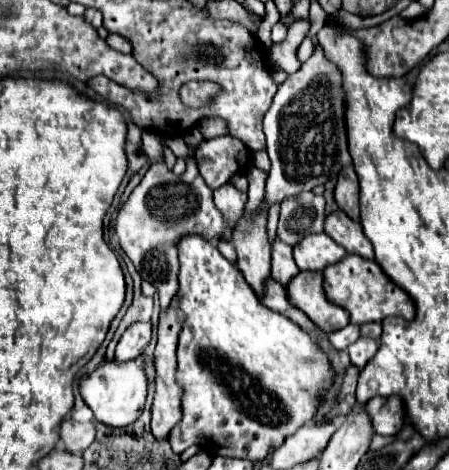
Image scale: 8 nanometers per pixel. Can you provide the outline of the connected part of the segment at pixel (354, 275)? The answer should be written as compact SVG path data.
M349 254L335 266L327 266L323 272L325 276L325 294L333 304L349 310L351 324L365 324L365 322L381 322L387 316L399 316L405 320L415 318L415 304L411 296L395 286L393 280L381 270L381 266L373 260L365 260L361 256Z

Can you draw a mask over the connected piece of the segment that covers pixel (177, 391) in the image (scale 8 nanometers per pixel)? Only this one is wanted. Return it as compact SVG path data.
M171 302L169 310L165 314L161 314L159 318L159 342L155 348L155 366L157 366L157 378L155 378L155 400L153 400L153 418L151 418L151 432L155 436L155 440L167 440L171 430L179 424L181 420L181 398L183 398L183 386L177 382L177 358L175 358L175 350L177 350L177 336L181 330L181 322L183 322L183 314L179 314L179 310L175 308L175 304Z

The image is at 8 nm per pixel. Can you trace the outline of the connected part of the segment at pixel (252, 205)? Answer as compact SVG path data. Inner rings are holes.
M251 168L247 174L249 180L249 200L245 204L245 212L247 210L257 210L259 202L263 202L263 186L265 186L265 178L267 174L259 168Z

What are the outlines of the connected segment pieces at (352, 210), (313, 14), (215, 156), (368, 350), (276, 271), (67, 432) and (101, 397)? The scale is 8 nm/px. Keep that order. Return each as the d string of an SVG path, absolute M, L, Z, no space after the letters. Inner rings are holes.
M347 166L341 170L335 186L335 202L339 208L355 222L361 220L361 208L359 208L359 182L353 166Z
M313 1L310 4L309 17L311 28L307 36L312 38L324 27L328 14L323 10L318 1Z
M219 136L203 140L195 148L195 160L207 186L215 190L227 184L237 172L249 170L251 150L239 138Z
M359 338L347 350L349 350L349 356L351 356L351 364L355 364L361 370L379 350L379 342L373 340L373 338Z
M275 240L271 258L273 258L273 260L271 260L271 264L273 264L273 268L271 268L271 278L273 278L275 282L279 282L281 286L287 286L287 284L291 282L291 278L299 274L299 268L297 268L297 264L295 264L295 260L293 260L293 250L291 250L291 246Z
M67 418L61 422L61 440L65 444L65 450L83 452L95 440L95 424L93 422L73 422Z
M141 356L127 360L127 362L103 360L103 364L99 364L79 384L79 392L85 404L93 410L95 418L103 424L119 426L119 428L133 424L143 414L143 406L147 400L147 388L149 388L149 380L147 380Z

